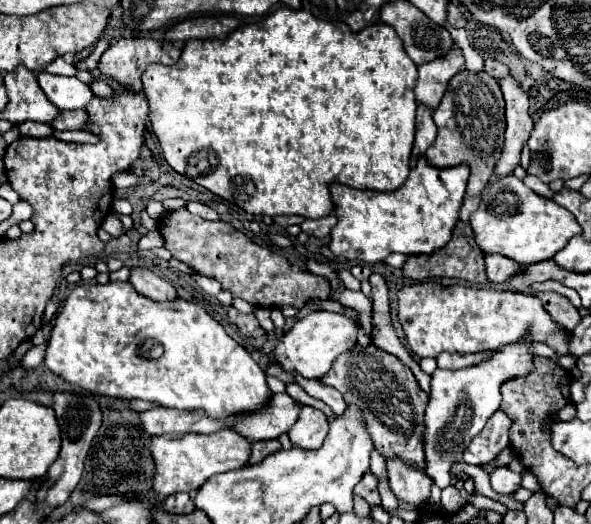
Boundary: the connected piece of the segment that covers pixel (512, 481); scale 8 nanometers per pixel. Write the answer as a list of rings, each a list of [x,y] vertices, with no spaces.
[[[496,468],[490,474],[490,482],[498,494],[514,494],[522,486],[522,476],[510,468]]]

